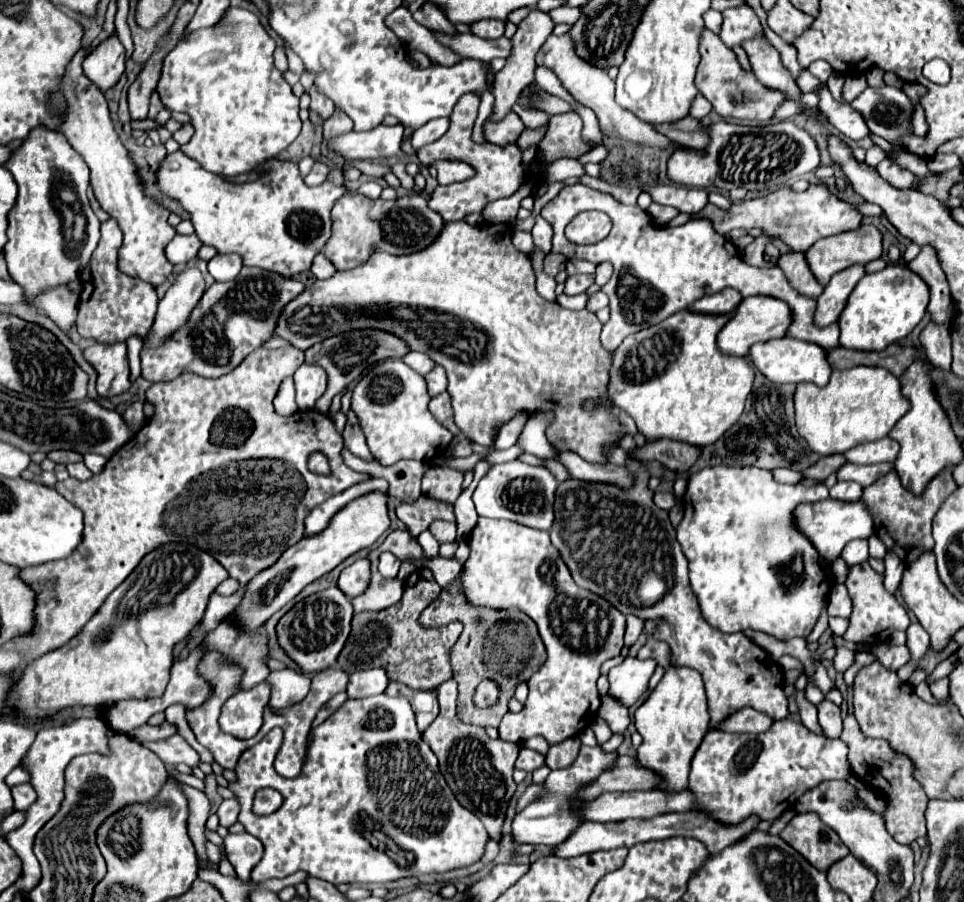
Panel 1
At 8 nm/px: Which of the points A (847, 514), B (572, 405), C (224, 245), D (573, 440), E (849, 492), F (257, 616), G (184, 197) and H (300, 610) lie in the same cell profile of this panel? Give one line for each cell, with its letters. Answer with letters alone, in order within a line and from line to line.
A
B D
C G
E
F
H

